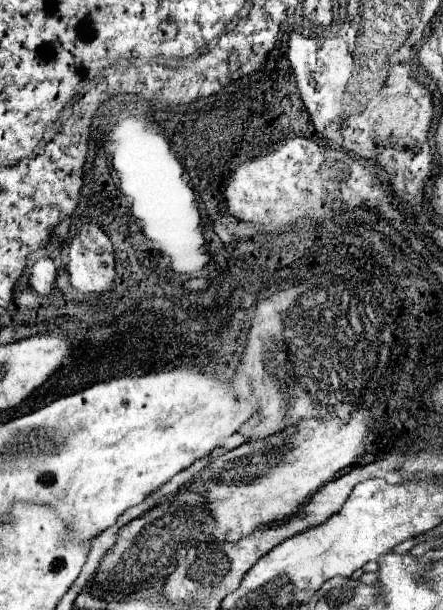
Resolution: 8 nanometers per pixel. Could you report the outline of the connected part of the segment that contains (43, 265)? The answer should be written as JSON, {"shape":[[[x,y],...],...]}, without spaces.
{"shape":[[[45,258],[45,260],[37,260],[33,264],[33,268],[31,268],[31,280],[29,282],[31,282],[31,286],[39,294],[51,298],[55,278],[57,278],[57,266],[55,266],[55,262],[51,258]]]}

